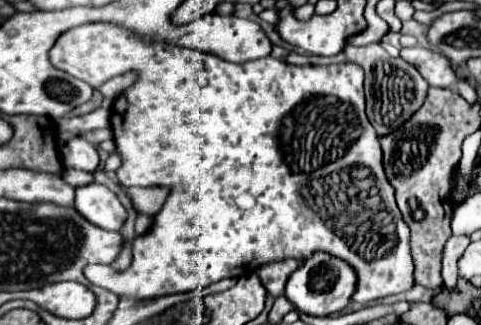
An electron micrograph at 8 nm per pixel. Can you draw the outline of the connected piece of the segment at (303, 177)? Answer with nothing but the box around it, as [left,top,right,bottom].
[51,23,415,303]

